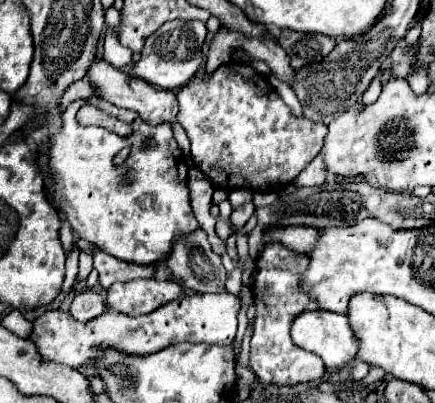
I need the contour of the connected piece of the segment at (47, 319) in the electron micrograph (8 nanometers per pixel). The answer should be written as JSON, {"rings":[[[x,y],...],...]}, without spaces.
{"rings":[[[206,293],[206,295],[188,295],[158,307],[150,315],[130,317],[124,313],[106,311],[86,323],[78,323],[68,311],[46,311],[32,323],[32,335],[28,337],[42,357],[42,361],[66,365],[80,369],[96,361],[98,353],[106,349],[116,349],[128,355],[150,355],[172,343],[190,341],[190,343],[214,343],[214,345],[232,345],[236,335],[236,315],[240,301],[230,293]]]}

